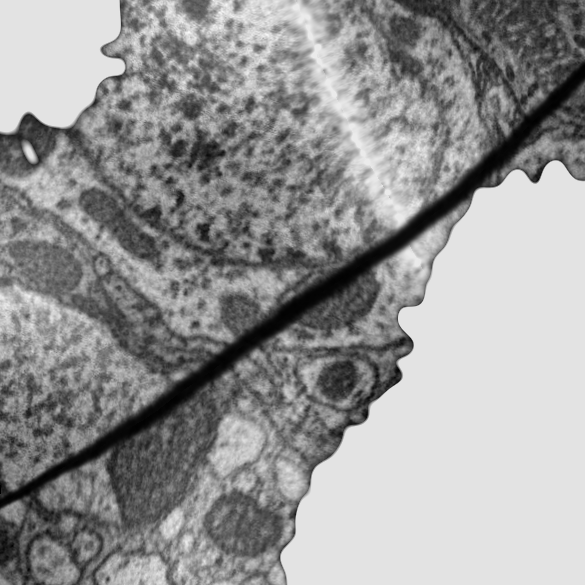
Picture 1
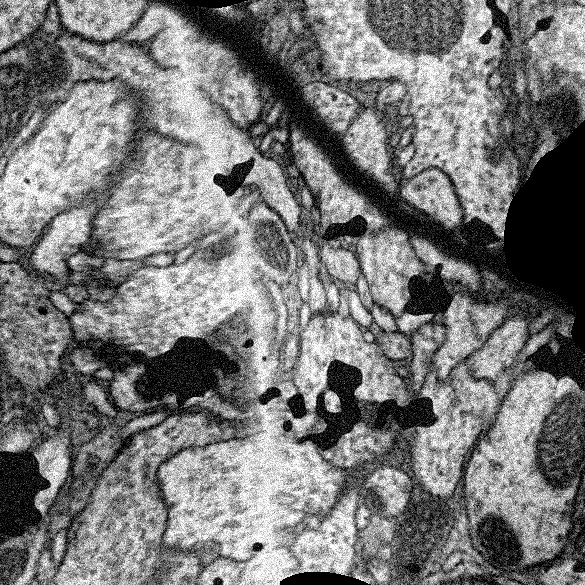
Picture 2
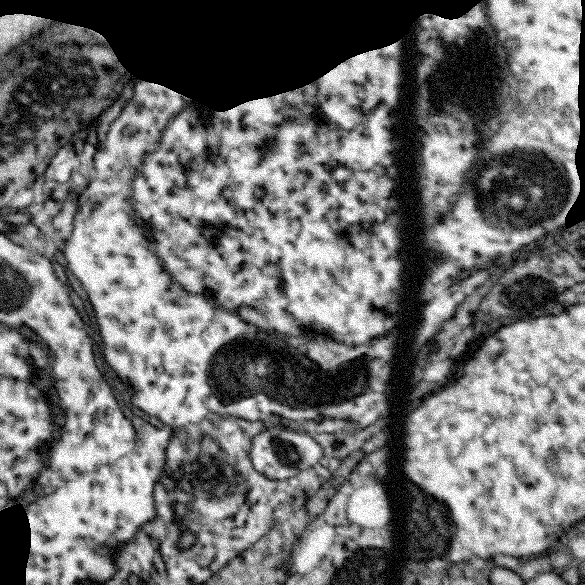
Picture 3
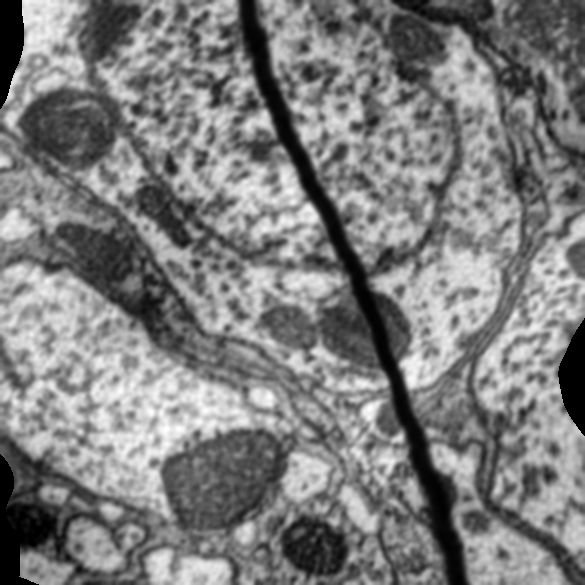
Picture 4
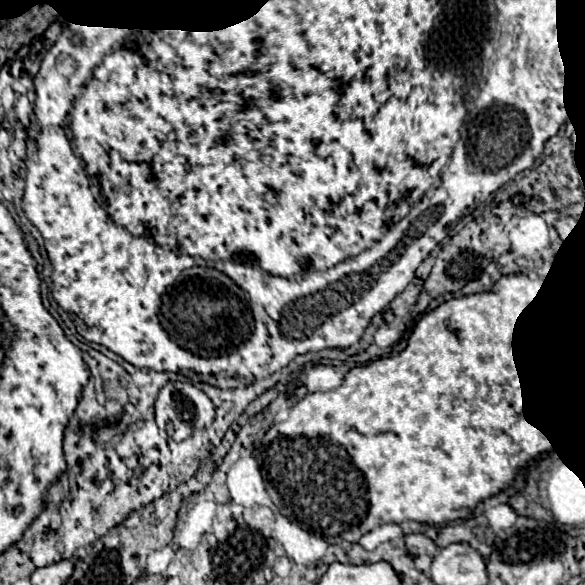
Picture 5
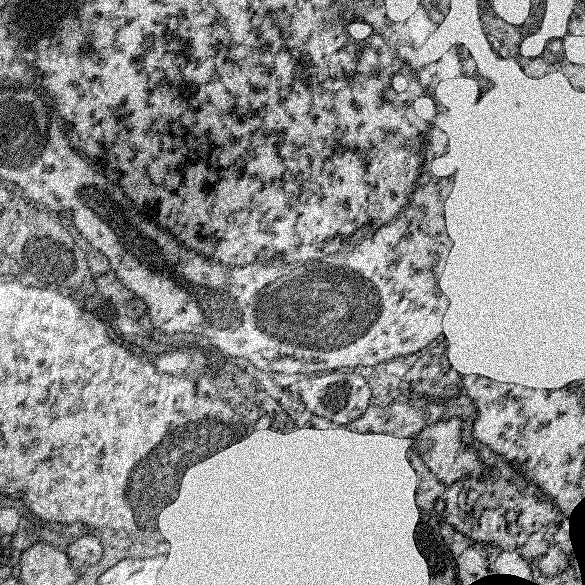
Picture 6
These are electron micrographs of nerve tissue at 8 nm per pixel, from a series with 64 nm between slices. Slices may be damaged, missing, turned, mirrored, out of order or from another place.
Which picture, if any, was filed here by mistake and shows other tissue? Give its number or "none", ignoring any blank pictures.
2

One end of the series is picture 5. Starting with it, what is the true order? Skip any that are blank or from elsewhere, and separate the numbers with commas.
5, 3, 6, 1, 4

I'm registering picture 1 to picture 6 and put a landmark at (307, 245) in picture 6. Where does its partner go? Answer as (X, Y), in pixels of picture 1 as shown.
(316, 248)

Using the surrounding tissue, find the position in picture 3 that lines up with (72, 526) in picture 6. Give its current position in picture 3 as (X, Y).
(516, 557)

